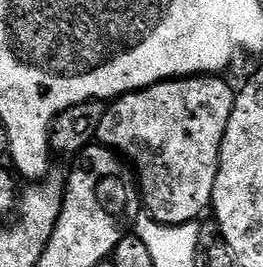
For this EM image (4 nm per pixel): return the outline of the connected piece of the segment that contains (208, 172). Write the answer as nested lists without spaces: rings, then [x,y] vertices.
[[[197,75],[160,81],[134,93],[126,93],[105,108],[98,123],[96,141],[115,151],[134,170],[138,196],[146,212],[160,224],[180,225],[209,212],[214,179],[220,166],[220,148],[236,102],[234,89],[220,75]]]

